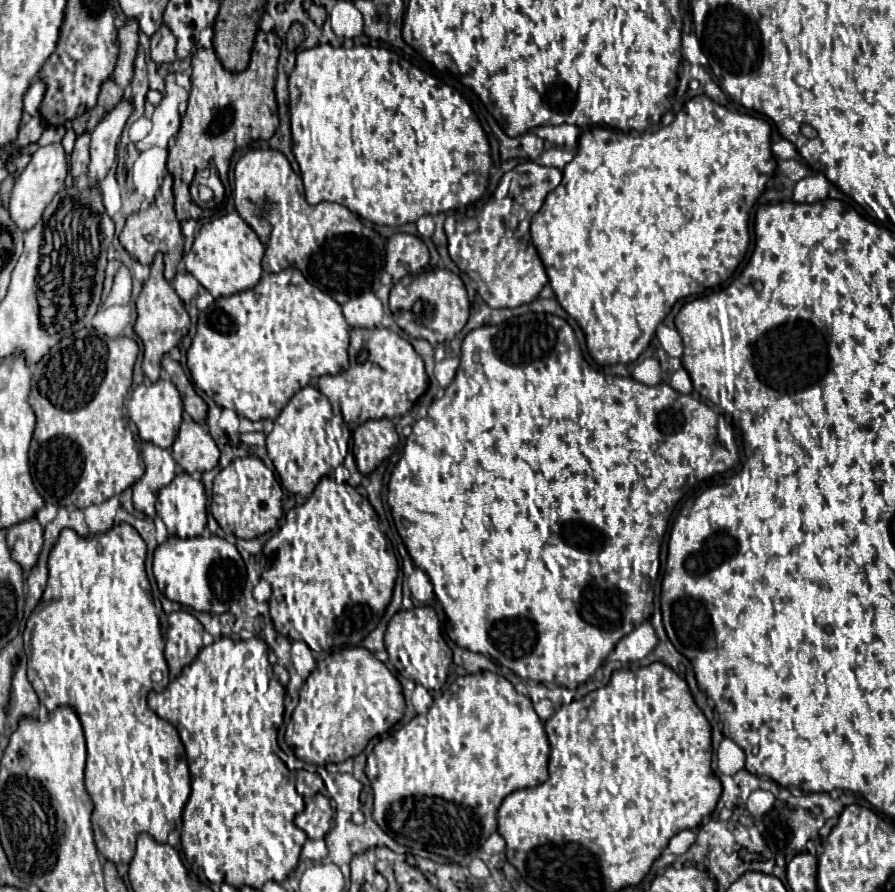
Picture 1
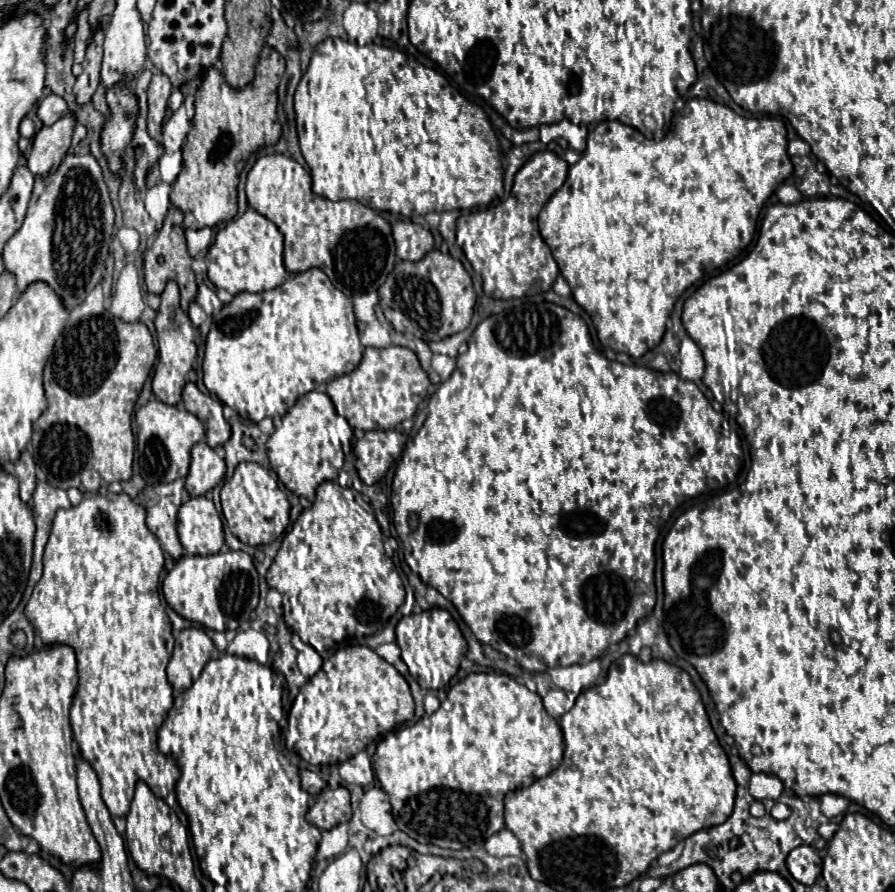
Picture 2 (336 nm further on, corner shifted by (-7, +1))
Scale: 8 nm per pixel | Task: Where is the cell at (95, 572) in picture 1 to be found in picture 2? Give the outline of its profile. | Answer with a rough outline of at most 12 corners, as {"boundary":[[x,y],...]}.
{"boundary":[[110,491],[60,509],[28,621],[70,645],[74,741],[126,817],[180,779],[164,555]]}

